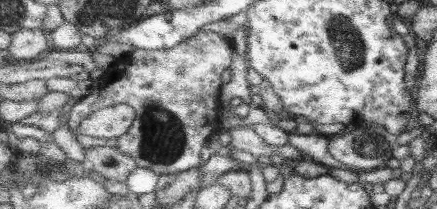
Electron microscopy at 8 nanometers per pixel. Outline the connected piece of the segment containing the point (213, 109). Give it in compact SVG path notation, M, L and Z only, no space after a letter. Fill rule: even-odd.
M203 30L197 32L191 39L180 43L176 48L164 50L146 50L145 48L141 48L140 50L136 49L131 57L117 60L116 62L118 63L118 66L113 66L112 63L112 70L106 72L101 78L95 81L92 92L86 98L79 100L75 104L74 109L71 111L69 126L84 148L98 148L104 146L118 148L120 151L128 154L132 159L136 160L139 167L154 170L158 175L178 175L181 171L188 171L202 167L204 163L202 160L202 150L204 150L204 146L209 145L210 140L216 135L216 133L222 131L222 121L220 121L220 109L223 107L221 104L221 90L225 84L224 73L228 72L233 65L235 49L236 47L232 40L222 36L214 30L212 32L204 32ZM128 104L132 105L137 110L135 126L131 129L129 134L122 136L120 139L108 140L108 138L95 138L92 135L80 134L80 132L78 132L78 129L84 125L84 122L93 117L96 112L105 110L108 107L127 106Z

